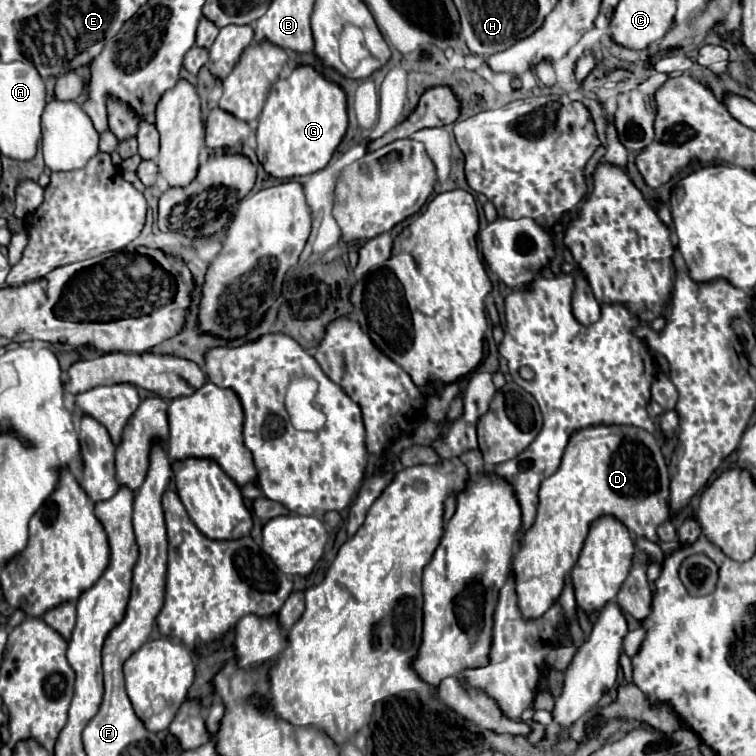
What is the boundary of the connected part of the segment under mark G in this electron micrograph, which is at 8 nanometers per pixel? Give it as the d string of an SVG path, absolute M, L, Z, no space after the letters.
M298 66L286 80L278 80L264 104L256 130L256 156L274 178L296 178L328 166L348 126L346 94L310 66Z

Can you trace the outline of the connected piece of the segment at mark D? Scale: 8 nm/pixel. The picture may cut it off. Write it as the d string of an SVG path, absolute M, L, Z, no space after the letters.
M592 426L574 432L566 446L560 468L556 470L556 474L548 476L540 485L538 516L534 524L522 534L522 542L512 560L512 574L516 576L514 584L516 584L518 608L522 616L526 620L540 618L544 616L544 612L548 612L548 608L552 608L558 602L564 590L564 578L574 568L592 522L596 522L600 516L614 516L630 532L658 544L664 556L670 556L674 550L678 550L678 544L666 544L656 536L658 524L662 524L668 518L668 484L670 478L668 470L664 468L664 456L660 444L646 430L634 426Z

